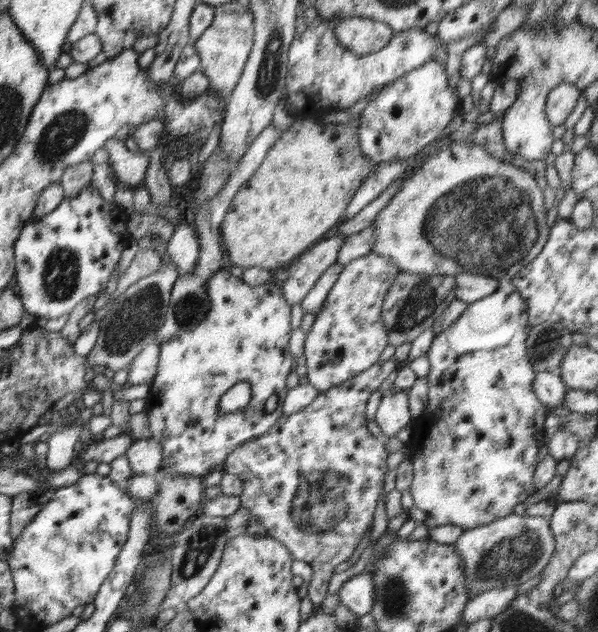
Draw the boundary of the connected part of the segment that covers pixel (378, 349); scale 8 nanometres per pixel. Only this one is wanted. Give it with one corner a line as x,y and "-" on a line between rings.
369,253
344,265
331,287
313,328
306,334
305,360
311,386
329,391
377,364
387,344
381,305
400,268
389,257

